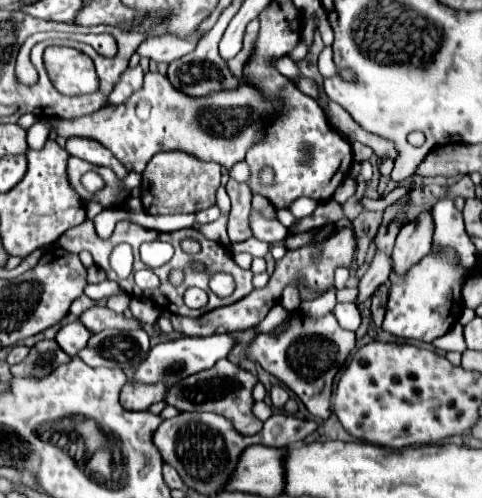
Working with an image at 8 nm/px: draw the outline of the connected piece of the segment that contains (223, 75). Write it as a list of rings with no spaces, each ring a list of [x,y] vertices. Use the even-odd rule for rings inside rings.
[[[191,54],[175,60],[173,64],[169,64],[167,78],[173,82],[173,86],[191,96],[207,96],[209,92],[237,88],[241,84],[229,72],[227,64],[219,54],[215,54],[215,62],[205,56],[207,54]]]

